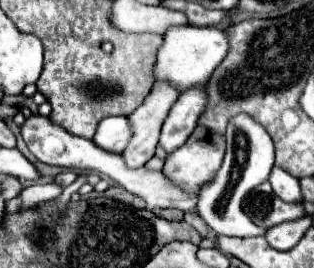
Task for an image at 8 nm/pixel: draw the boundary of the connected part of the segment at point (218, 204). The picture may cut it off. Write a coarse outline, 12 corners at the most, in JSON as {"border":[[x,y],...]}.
{"border":[[248,113],[230,119],[218,175],[200,191],[198,215],[218,235],[268,229],[242,211],[268,181],[274,145]]}

